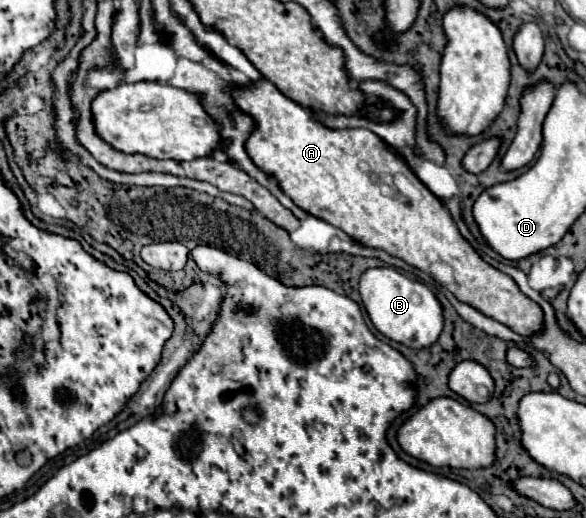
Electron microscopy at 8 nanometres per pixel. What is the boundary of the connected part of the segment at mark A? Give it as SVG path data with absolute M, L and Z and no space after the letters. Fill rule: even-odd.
M258 81L234 91L234 99L258 123L258 129L246 143L248 155L280 183L282 191L300 209L342 229L358 243L382 249L424 273L436 261L450 265L454 281L446 283L446 289L458 301L470 303L482 315L510 327L522 337L542 331L542 307L528 299L512 277L482 261L462 237L442 201L372 131L326 129L310 111L284 97L270 81Z

